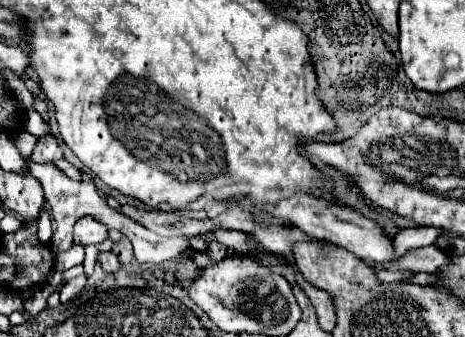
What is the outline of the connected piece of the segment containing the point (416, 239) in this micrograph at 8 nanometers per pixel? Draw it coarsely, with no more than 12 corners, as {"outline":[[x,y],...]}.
{"outline":[[436,227],[401,229],[393,238],[396,255],[435,243]]}

